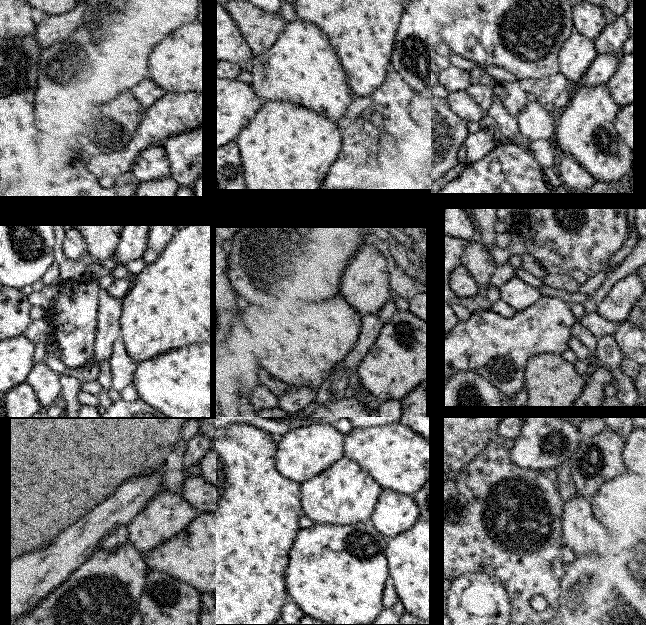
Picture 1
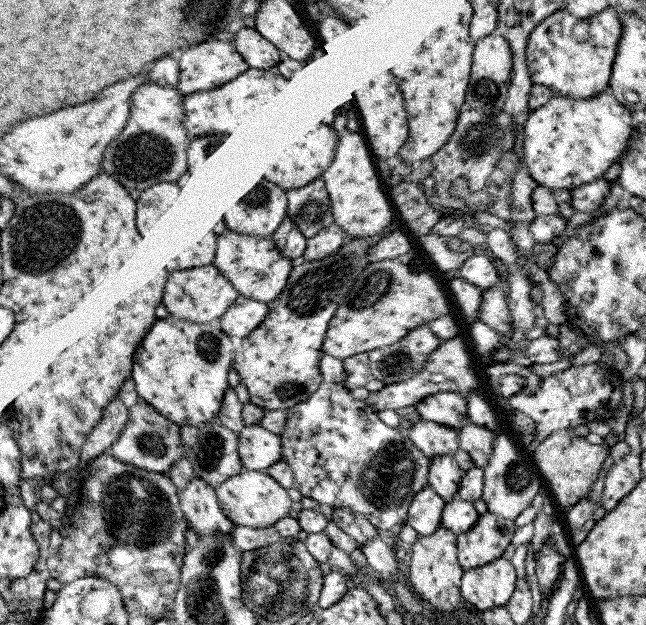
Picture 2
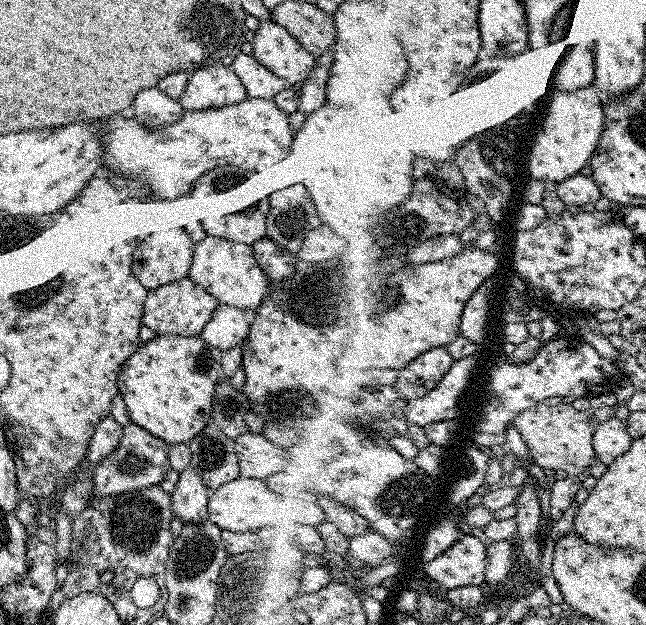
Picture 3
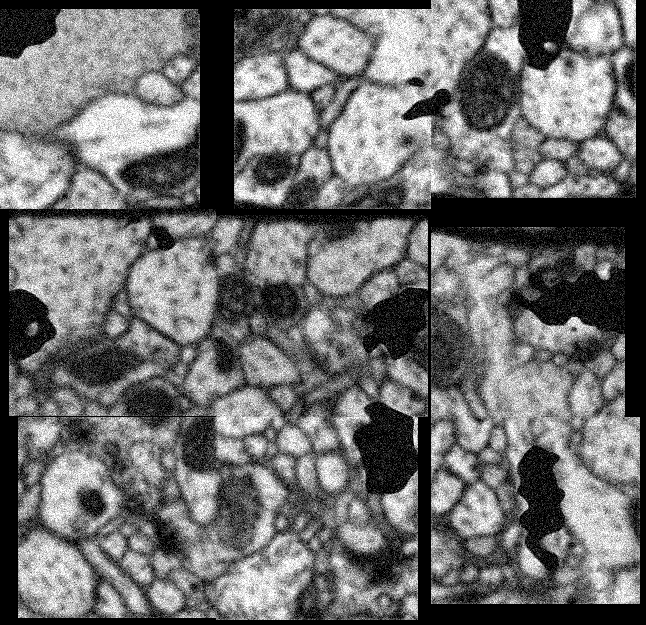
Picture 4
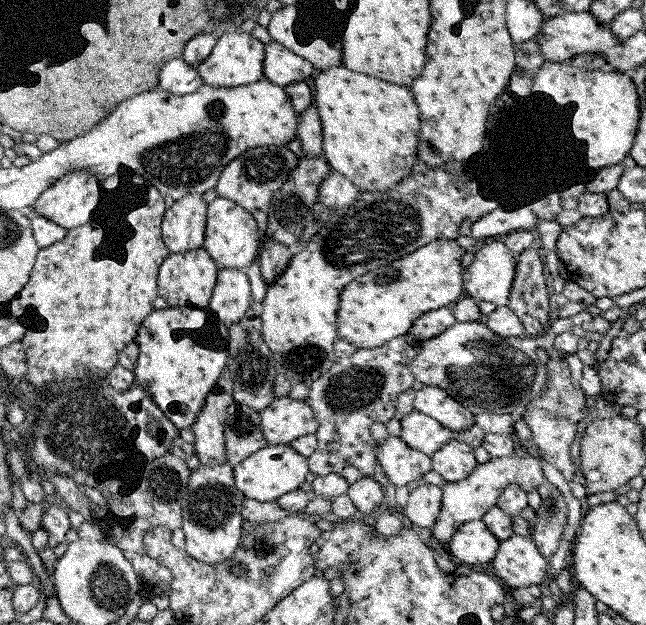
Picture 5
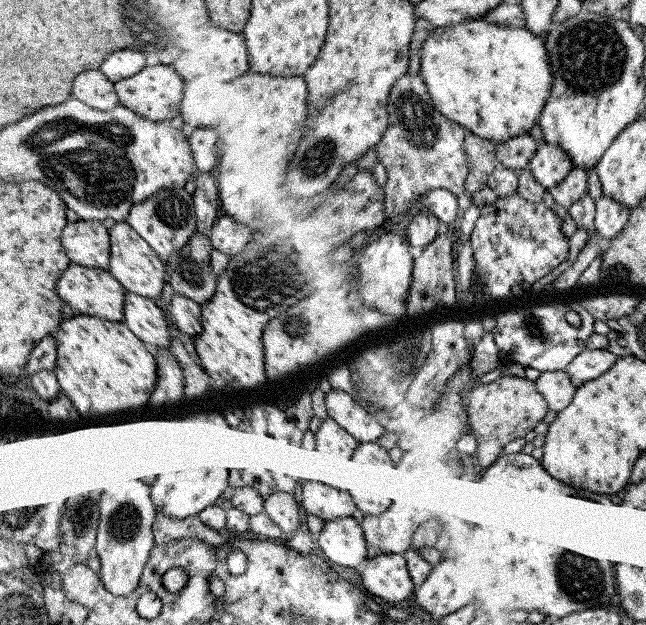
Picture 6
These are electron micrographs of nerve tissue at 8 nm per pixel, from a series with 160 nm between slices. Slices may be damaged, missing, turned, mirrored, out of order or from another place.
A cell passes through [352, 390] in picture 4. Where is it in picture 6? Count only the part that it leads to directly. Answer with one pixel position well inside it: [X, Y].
[317, 498]

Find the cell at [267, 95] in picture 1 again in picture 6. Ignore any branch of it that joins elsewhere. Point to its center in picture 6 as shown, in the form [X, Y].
[291, 19]

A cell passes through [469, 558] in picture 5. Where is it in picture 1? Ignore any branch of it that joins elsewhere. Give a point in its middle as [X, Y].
[7, 315]

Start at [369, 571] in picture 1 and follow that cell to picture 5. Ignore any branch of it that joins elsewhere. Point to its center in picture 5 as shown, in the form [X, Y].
[178, 355]

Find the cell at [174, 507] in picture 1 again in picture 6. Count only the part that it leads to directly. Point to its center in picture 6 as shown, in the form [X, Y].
[156, 94]

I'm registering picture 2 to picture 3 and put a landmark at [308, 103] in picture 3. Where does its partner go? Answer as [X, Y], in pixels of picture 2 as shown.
[335, 123]

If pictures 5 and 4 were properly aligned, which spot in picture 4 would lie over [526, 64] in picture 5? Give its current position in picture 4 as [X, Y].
[503, 33]

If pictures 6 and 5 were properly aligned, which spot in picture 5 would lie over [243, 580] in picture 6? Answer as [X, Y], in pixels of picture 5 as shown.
[328, 547]

